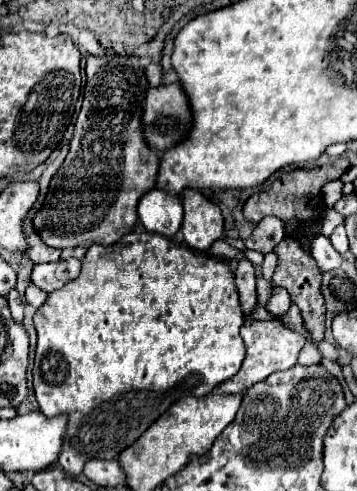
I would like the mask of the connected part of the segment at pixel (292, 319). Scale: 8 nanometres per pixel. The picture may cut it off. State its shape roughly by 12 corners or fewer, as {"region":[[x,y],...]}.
{"region":[[295,302],[285,316],[277,316],[283,324],[305,336],[303,320]]}

